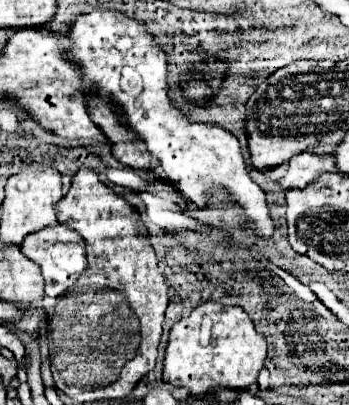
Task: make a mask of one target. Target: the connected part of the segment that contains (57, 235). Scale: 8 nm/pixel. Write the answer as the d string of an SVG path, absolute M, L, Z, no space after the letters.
M53 226L53 228L43 228L39 232L33 232L25 238L21 252L33 260L35 264L39 264L41 274L45 278L45 294L47 296L61 296L67 288L71 288L75 284L75 280L79 278L79 274L87 268L87 258L85 258L85 242L83 238L67 228L67 226Z

